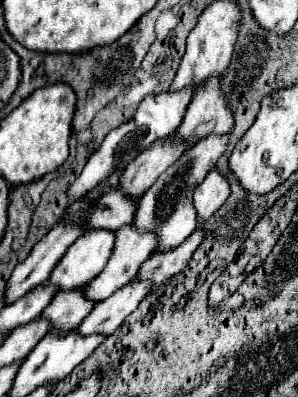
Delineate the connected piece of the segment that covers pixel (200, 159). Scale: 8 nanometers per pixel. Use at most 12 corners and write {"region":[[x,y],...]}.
{"region":[[231,133],[203,137],[141,197],[133,223],[173,249],[199,227],[193,189]]}

